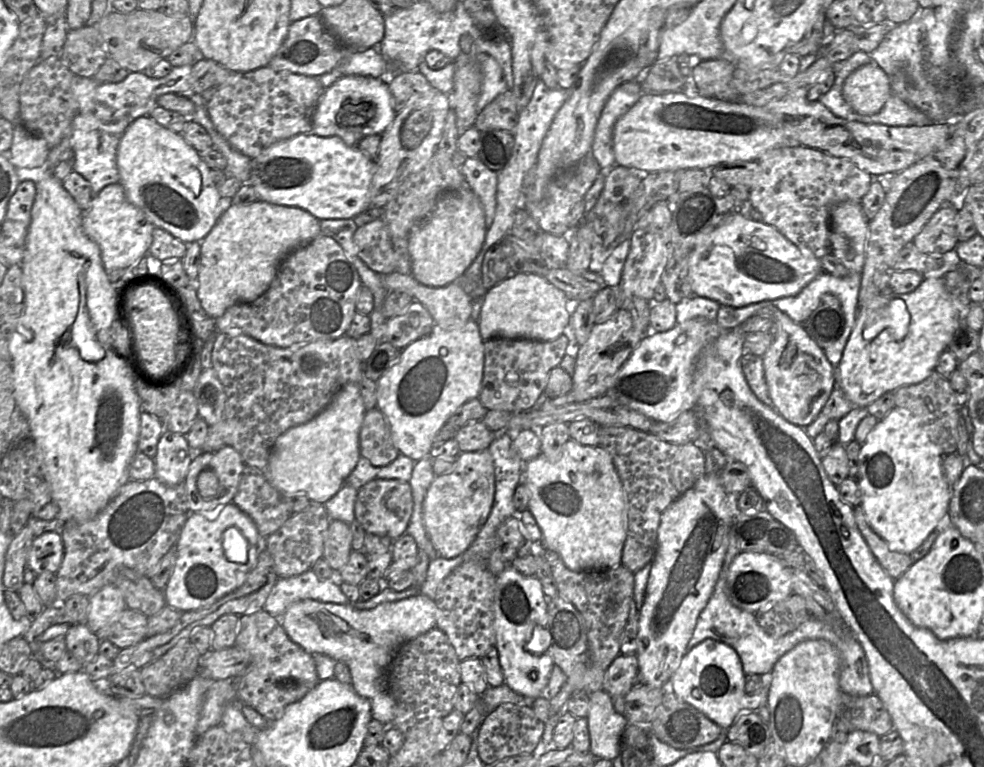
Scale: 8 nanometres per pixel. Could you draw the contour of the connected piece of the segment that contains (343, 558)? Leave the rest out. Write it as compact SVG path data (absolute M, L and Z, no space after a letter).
M331 520L325 538L323 558L334 571L340 571L352 552L350 525L340 520Z

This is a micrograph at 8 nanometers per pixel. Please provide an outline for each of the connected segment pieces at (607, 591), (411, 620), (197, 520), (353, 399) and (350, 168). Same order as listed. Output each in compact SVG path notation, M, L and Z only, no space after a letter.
M543 547L543 556L550 565L558 595L571 602L584 618L592 662L606 671L620 655L621 635L634 599L635 573L623 564L612 569L575 572L568 569L561 557L552 550Z
M422 593L368 610L357 609L352 604L307 599L291 604L281 616L282 627L289 638L306 652L324 654L347 664L352 688L369 700L372 719L386 726L392 726L394 719L394 701L386 684L388 668L404 643L433 629L436 623L434 600Z
M233 501L224 506L218 516L210 520L200 513L192 513L185 522L176 542L177 559L171 577L163 590L167 605L181 612L209 606L239 588L257 564L258 553L263 548L262 538L252 519Z
M356 383L344 385L332 401L312 420L294 426L281 434L271 449L267 480L281 494L304 494L311 503L325 504L346 483L346 479L356 467L360 458L360 430L366 409Z
M310 133L299 134L278 141L252 159L249 183L259 200L272 204L301 208L318 220L351 219L370 208L370 188L375 161L357 147L347 146L339 137L320 137Z

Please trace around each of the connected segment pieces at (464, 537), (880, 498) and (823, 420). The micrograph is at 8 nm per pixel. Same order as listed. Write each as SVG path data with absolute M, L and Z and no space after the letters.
M489 448L460 453L452 471L435 477L423 502L423 519L426 532L440 557L455 558L470 547L488 518L494 494L495 470Z
M896 407L879 420L859 453L859 470L856 482L861 493L861 503L872 529L895 551L910 554L934 531L948 512L952 487L948 484L942 466L942 450L931 440L921 421L910 411Z
M836 384L820 413L807 427L804 428L807 434L813 439L824 430L828 421L839 421L853 408L855 408L854 405Z

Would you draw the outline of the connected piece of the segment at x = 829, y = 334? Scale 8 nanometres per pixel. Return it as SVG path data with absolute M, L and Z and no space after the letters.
M831 293L820 297L817 307L802 324L811 339L822 349L833 344L843 333L845 316L839 299Z

